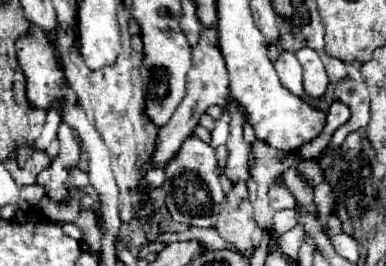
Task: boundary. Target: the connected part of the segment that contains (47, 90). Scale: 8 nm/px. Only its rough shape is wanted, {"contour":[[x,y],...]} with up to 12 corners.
{"contour":[[39,28],[17,42],[33,106],[61,108],[77,94]]}

